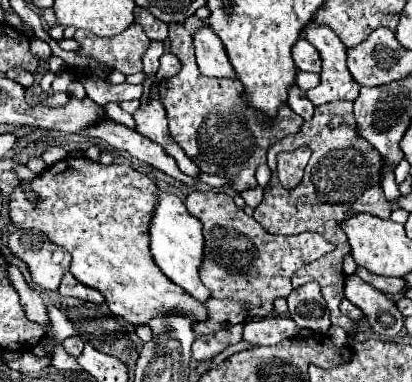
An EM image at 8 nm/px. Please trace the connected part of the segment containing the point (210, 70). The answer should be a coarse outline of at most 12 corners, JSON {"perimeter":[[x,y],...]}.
{"perimeter":[[195,34],[197,66],[209,78],[237,78],[219,36]]}

